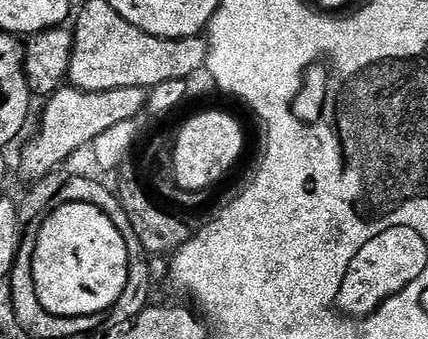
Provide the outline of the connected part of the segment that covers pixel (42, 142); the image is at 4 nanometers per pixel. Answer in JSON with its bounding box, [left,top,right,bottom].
[20,85,148,181]

